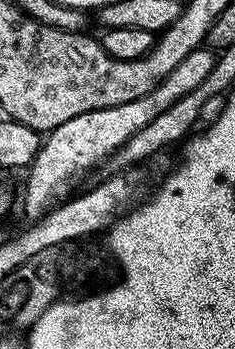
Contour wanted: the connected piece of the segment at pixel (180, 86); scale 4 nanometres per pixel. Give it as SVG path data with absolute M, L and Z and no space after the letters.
M209 47L192 51L192 55L187 55L156 88L148 91L148 95L140 95L140 99L132 99L132 103L120 103L120 107L104 107L100 111L76 115L76 119L68 119L68 123L60 123L60 127L45 134L41 149L29 166L30 175L26 179L26 191L22 195L22 205L30 219L42 217L63 196L61 193L73 177L78 177L97 165L101 166L129 137L136 135L140 127L152 123L152 119L168 111L172 103L196 91L196 87L200 87L200 83L204 83L204 79L208 79L208 74L214 70L215 60L215 50Z

